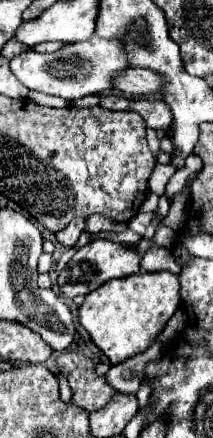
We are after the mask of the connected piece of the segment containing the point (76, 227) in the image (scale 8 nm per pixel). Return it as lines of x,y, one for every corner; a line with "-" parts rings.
76,219
66,229
62,229
60,233
56,233
56,241
60,245
64,245
64,247
76,247
80,235
84,233
84,227
86,227
86,221
84,219

